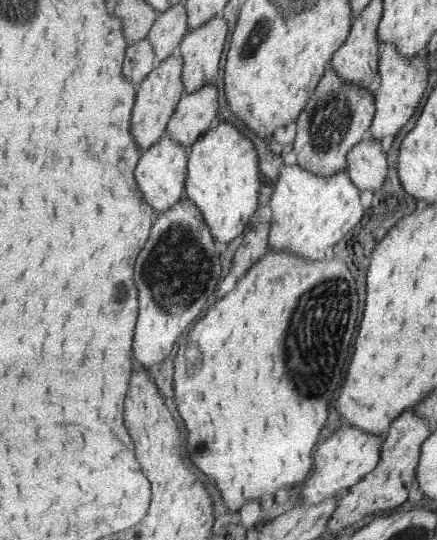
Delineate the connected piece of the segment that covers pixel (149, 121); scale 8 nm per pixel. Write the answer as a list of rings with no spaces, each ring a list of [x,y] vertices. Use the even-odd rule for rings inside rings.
[[[180,53],[170,55],[166,60],[159,62],[138,87],[138,96],[132,117],[132,132],[143,152],[151,149],[168,133],[168,123],[176,112],[178,103],[185,95],[186,87],[182,76],[184,63],[184,57]]]

